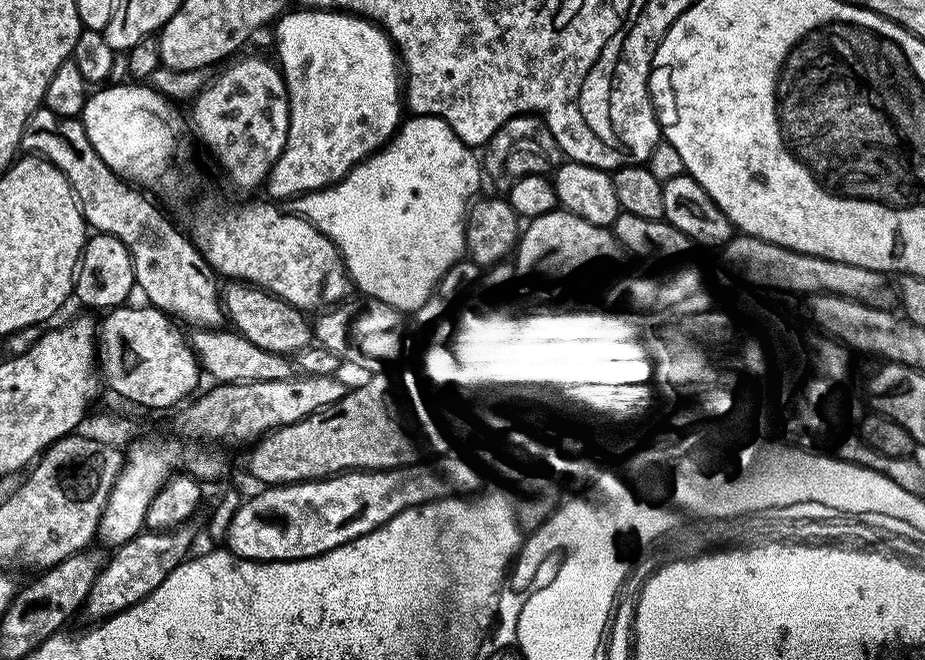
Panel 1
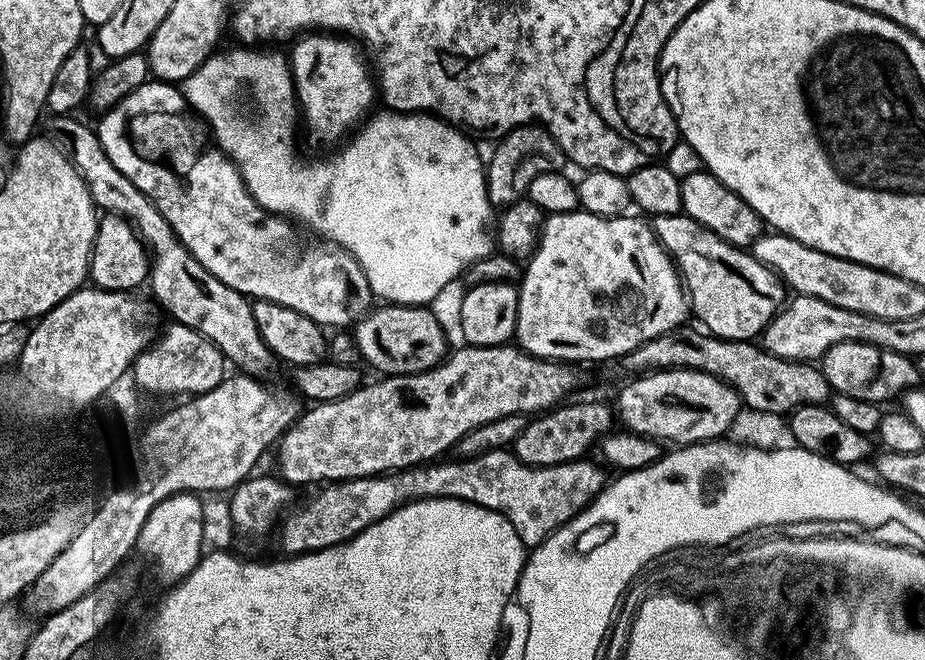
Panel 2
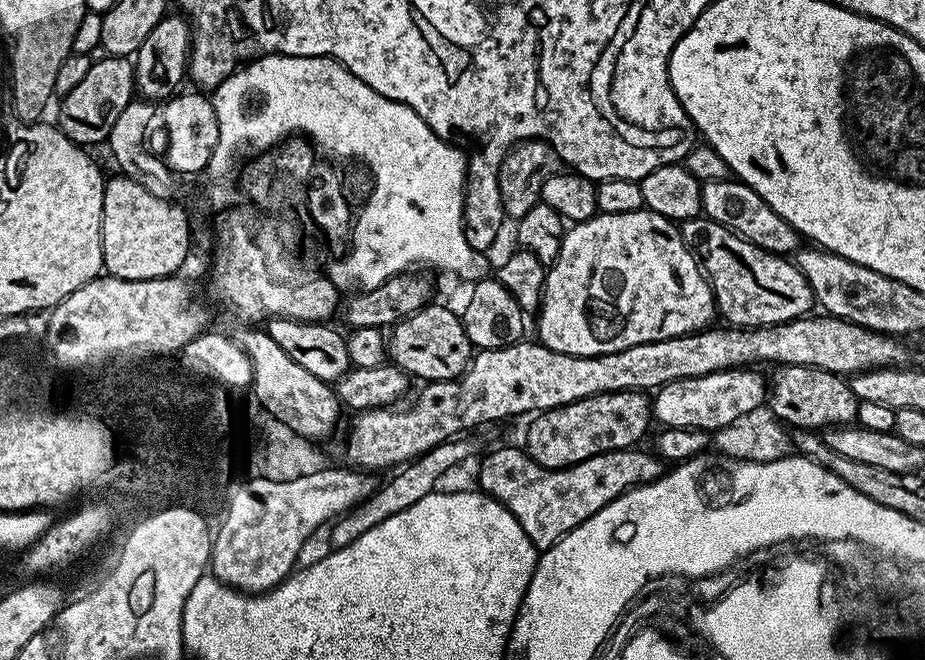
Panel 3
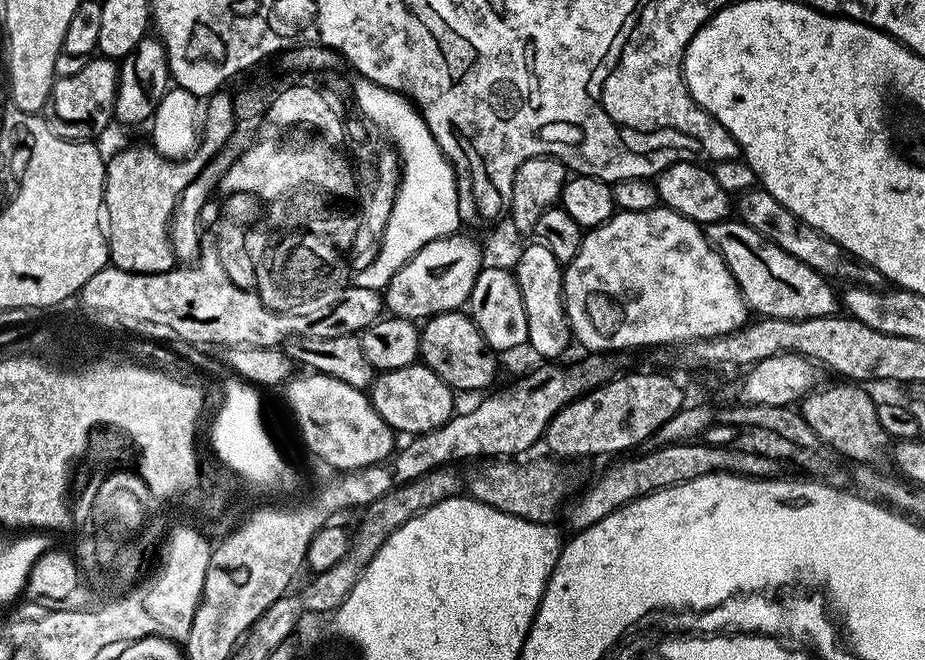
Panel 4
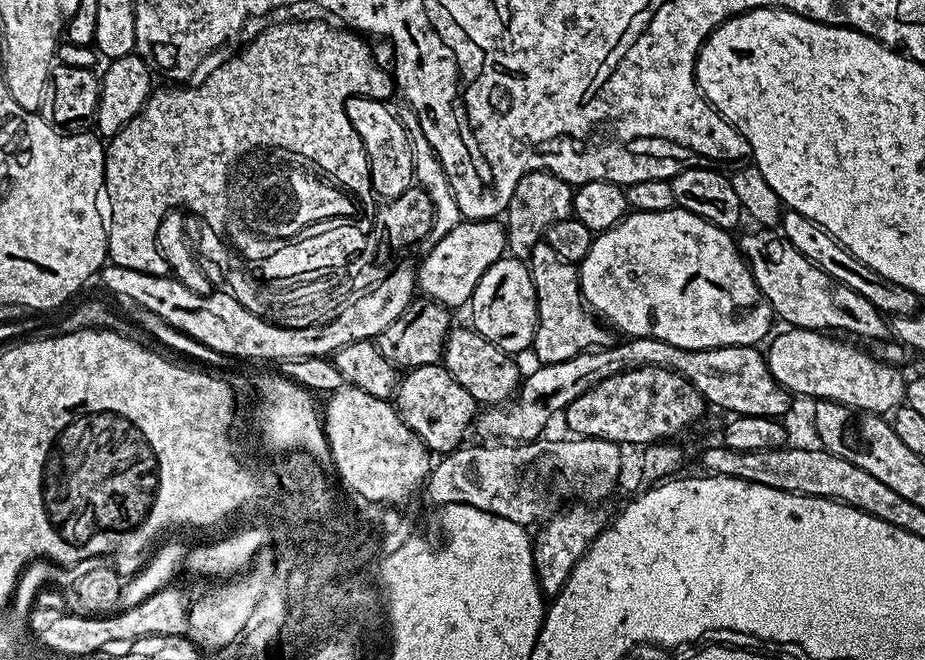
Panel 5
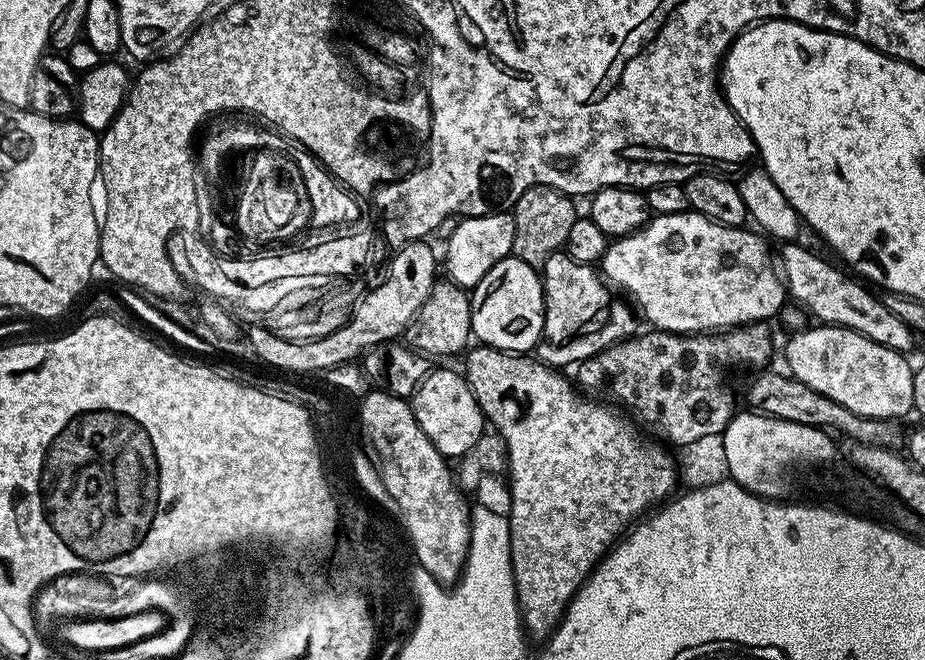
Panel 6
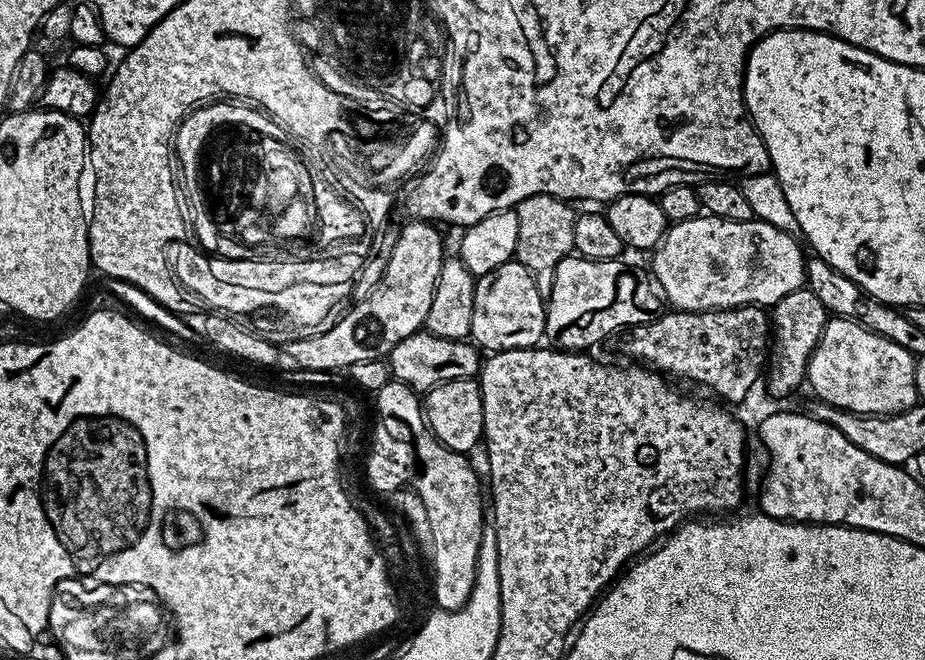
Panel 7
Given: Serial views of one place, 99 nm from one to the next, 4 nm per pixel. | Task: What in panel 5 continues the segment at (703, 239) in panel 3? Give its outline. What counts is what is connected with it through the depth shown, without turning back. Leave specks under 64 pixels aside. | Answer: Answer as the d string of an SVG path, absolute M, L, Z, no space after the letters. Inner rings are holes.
M756 231L760 232L748 232L744 237L739 237L740 250L748 261L748 268L752 272L754 282L758 282L758 290L762 290L762 294L770 302L773 313L779 319L781 316L786 322L785 325L794 328L810 328L813 332L827 333L829 330L836 334L849 332L852 336L861 336L864 340L872 340L871 342L884 342L889 339L890 322L884 313L878 310L878 306L862 298L862 294L850 290L850 286L842 286L842 282L830 278L826 270L811 264L806 257L798 254L798 250L794 250L794 246L790 246L790 242L785 240L779 231Z

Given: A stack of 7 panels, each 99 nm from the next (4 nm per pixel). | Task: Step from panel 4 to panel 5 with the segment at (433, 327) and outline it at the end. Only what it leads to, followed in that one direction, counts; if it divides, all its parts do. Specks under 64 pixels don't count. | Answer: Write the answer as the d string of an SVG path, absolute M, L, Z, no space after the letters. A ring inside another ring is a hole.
M453 327L444 343L444 368L454 374L454 382L469 392L480 406L499 406L515 397L521 383L522 371L513 357L482 338L471 327Z

